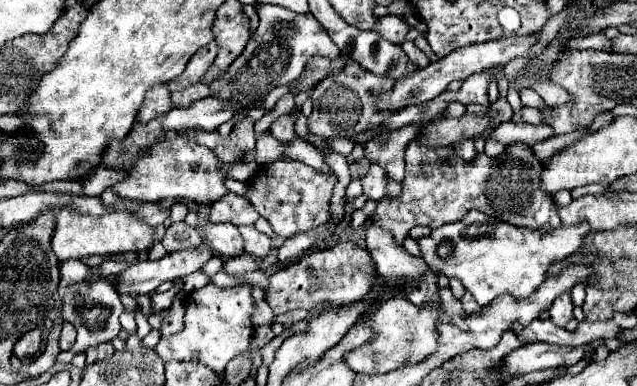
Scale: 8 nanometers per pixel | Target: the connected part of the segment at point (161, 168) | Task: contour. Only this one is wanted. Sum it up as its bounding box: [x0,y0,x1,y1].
[113,135,229,205]

